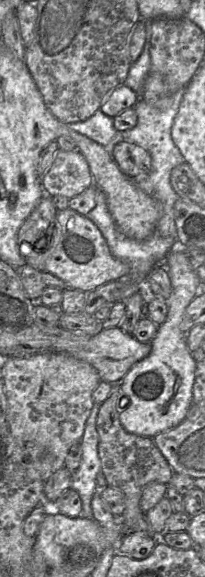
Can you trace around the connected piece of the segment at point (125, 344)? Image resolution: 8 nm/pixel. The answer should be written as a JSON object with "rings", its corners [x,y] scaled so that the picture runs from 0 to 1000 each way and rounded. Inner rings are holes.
{"rings":[[[585,567],[502,568],[468,579],[449,581],[424,600],[405,607],[366,610],[293,610],[332,612],[366,620],[444,631],[483,646],[493,660],[566,664],[580,657],[600,657],[644,634],[673,626],[712,620],[741,607],[737,593],[683,593],[644,579],[605,575]]]}

